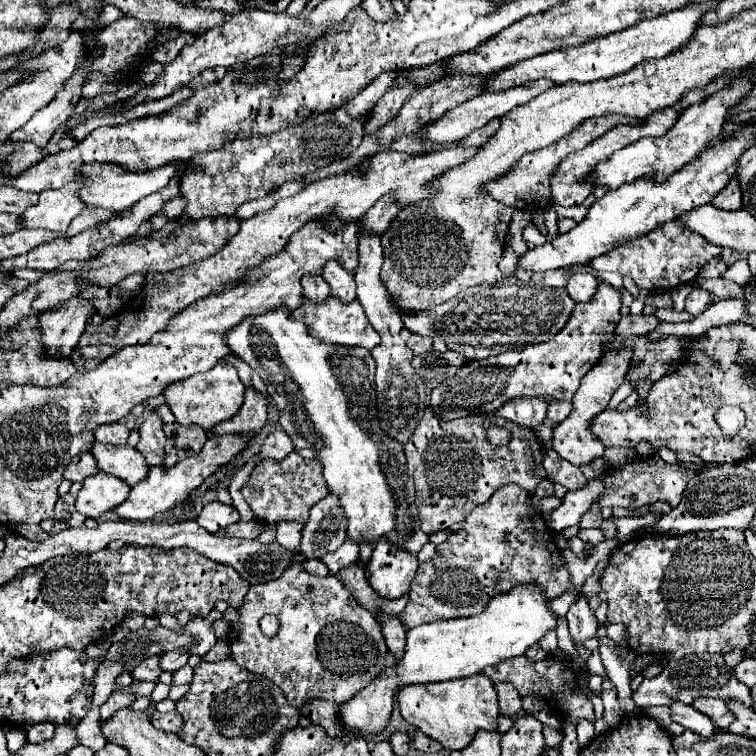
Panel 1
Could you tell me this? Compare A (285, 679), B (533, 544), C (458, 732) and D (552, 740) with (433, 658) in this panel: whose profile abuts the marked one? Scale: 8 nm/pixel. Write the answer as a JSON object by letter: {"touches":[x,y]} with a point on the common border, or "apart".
{"A":{"touches":[364,686]},"B":{"touches":[486,606]},"C":{"touches":[434,682]},"D":"apart"}

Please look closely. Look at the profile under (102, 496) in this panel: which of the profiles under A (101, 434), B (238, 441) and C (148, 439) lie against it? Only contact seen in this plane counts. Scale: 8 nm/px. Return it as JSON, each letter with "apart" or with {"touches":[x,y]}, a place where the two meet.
{"A":"apart","B":{"touches":[124,500]},"C":"apart"}

